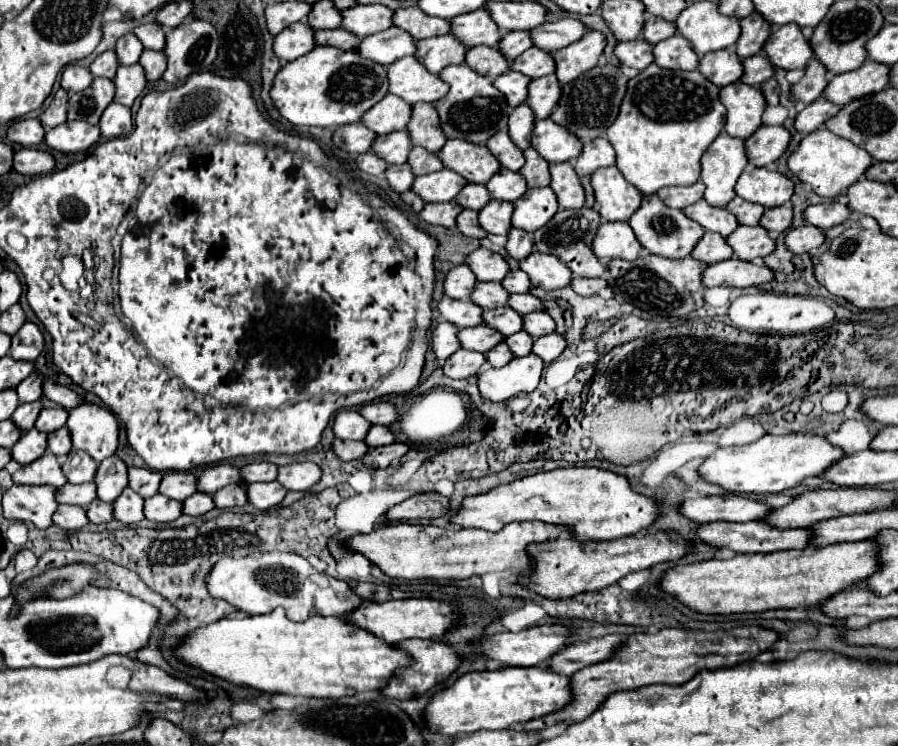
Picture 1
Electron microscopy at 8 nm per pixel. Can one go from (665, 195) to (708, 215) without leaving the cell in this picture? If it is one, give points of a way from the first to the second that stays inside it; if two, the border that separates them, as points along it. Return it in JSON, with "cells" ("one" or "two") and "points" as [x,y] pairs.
{"cells":"two","points":[[682,209],[686,206],[691,206],[692,204],[695,204],[696,202],[699,202],[701,199],[703,199]]}

